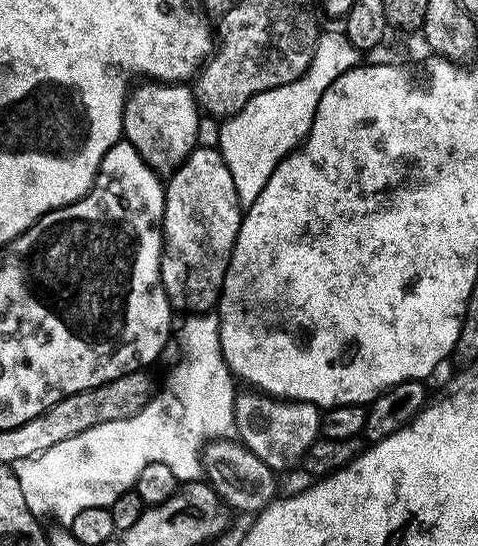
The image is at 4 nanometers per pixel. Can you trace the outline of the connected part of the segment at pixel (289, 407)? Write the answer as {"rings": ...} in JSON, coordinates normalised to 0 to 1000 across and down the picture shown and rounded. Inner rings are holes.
{"rings":[[[552,720],[498,722],[487,733],[494,802],[513,824],[533,830],[550,852],[559,852],[573,866],[590,866],[603,855],[621,855],[630,839],[651,822],[651,815],[672,795],[674,755],[649,738],[617,738],[592,731],[575,731]]]}

